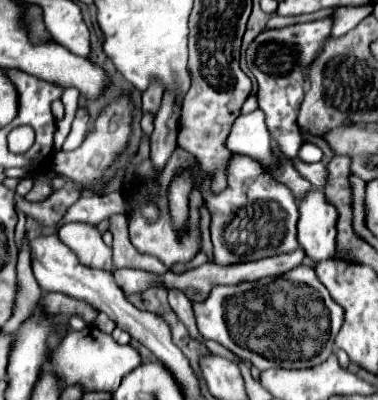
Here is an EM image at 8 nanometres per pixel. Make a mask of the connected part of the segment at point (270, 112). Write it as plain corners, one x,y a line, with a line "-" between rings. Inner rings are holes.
321,19
313,23
289,25
283,29
265,29
253,43
247,47
247,67
257,79
257,105
265,113
269,133
281,147
287,157
297,157
297,151
303,143
297,127
297,113
303,101
303,83
305,67
321,51
325,37
331,33
331,19

